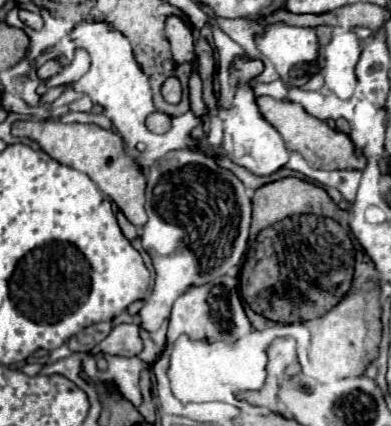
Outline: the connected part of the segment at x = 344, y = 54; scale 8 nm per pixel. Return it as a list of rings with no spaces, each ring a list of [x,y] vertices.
[[[335,29],[333,39],[323,47],[325,87],[339,99],[349,99],[355,89],[355,65],[359,61],[361,41],[353,31]]]

